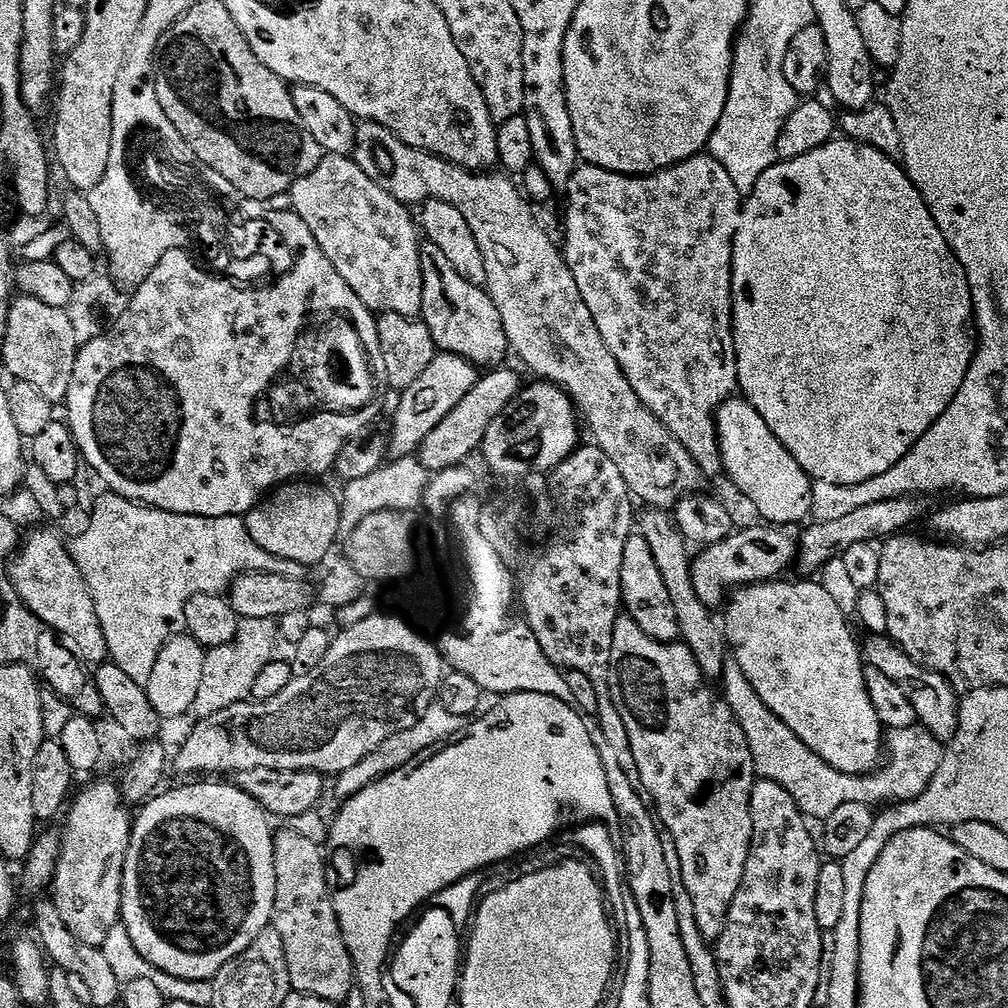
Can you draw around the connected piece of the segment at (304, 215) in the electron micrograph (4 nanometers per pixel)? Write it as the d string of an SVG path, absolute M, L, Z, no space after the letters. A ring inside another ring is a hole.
M325 155L320 165L310 174L300 176L292 183L291 211L295 212L306 226L310 226L310 234L314 234L314 242L322 246L322 254L330 258L334 270L342 274L346 286L358 294L358 298L374 314L389 312L413 318L420 316L422 310L422 264L420 262L421 233L417 221L410 213L409 205L398 198L386 194L378 182L374 182L356 165L351 155Z

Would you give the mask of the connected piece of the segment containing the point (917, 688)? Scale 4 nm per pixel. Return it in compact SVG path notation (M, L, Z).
M886 634L863 641L862 656L867 664L874 666L874 670L886 674L886 678L890 678L890 682L894 682L902 690L902 694L910 700L910 706L914 706L919 727L927 735L929 732L936 740L951 741L956 733L956 724L960 721L960 706L958 693L947 678L911 660Z

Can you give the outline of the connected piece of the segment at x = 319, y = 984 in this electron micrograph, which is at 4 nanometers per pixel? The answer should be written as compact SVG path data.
M284 826L281 832L279 829L275 833L273 846L276 897L272 911L272 924L276 933L282 938L282 946L286 950L286 970L290 970L292 991L322 998L338 1006L343 1005L348 995L354 991L354 969L350 950L344 941L330 895L330 868L322 855L321 845L302 838L302 834L295 832L292 827Z

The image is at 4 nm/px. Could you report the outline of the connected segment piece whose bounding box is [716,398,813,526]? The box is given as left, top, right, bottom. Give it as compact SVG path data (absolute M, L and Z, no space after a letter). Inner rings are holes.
M729 398L720 405L716 411L716 437L720 440L723 471L728 472L733 486L760 511L761 521L772 526L789 526L809 515L813 481L748 400Z

